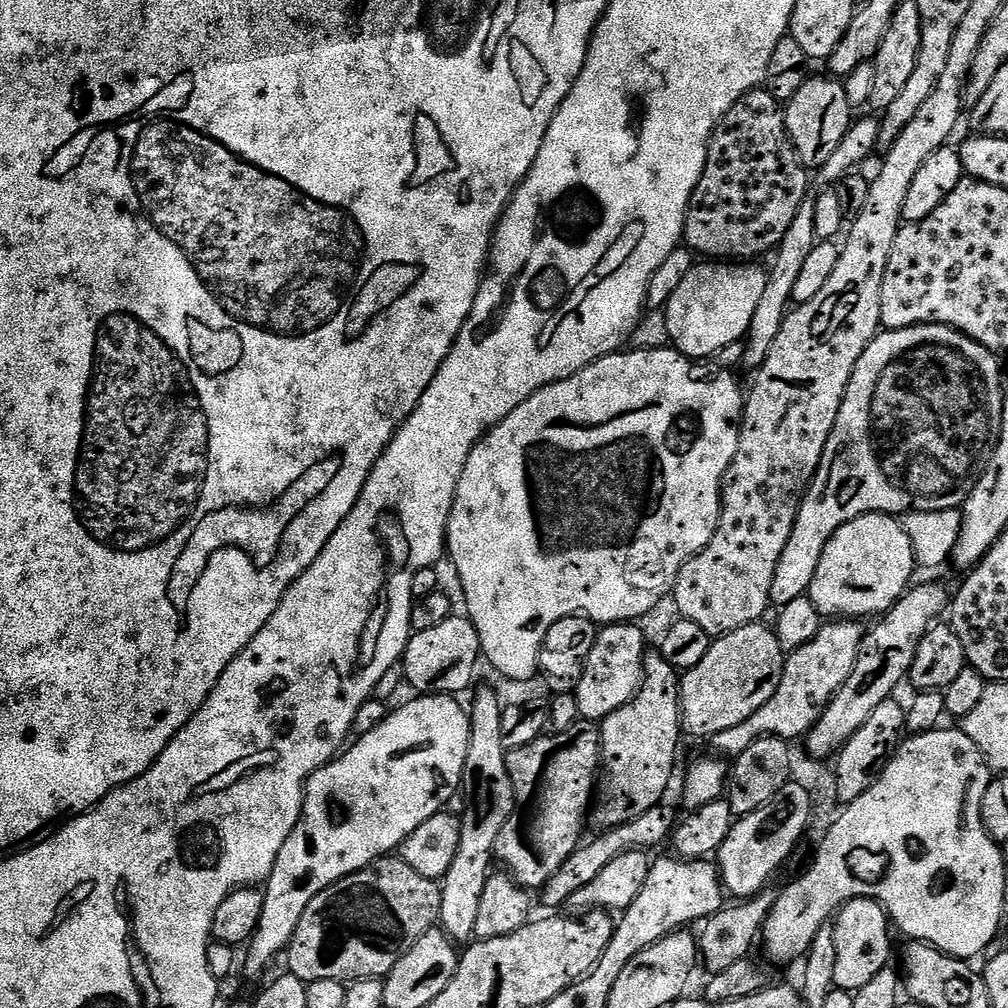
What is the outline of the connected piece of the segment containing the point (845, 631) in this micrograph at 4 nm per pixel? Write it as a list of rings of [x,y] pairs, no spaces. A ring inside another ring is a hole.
[[[852,618],[833,619],[831,622],[825,623],[818,630],[818,634],[814,634],[814,638],[810,642],[806,642],[806,646],[787,653],[782,670],[782,682],[778,682],[778,690],[770,698],[770,702],[766,702],[766,706],[758,706],[758,710],[754,714],[750,714],[750,718],[746,718],[746,722],[738,722],[738,726],[730,726],[730,730],[722,730],[717,736],[711,737],[710,744],[716,751],[713,753],[724,758],[737,758],[760,737],[776,737],[787,742],[794,742],[799,736],[800,739],[807,737],[808,731],[816,725],[818,718],[828,707],[832,695],[844,685],[846,678],[850,678],[850,674],[854,670],[856,659],[860,653],[860,643],[863,642],[866,631],[865,625],[860,624],[863,623]]]

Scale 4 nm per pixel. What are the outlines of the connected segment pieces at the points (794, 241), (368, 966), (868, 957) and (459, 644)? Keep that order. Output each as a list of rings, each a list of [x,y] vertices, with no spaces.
[[[806,198],[802,202],[802,206],[798,210],[798,214],[794,214],[794,222],[790,222],[790,230],[786,230],[786,234],[782,234],[782,242],[774,249],[774,257],[772,268],[767,269],[768,281],[766,282],[766,290],[762,290],[762,299],[758,301],[758,307],[754,310],[754,318],[750,318],[750,326],[748,334],[743,341],[744,359],[743,367],[749,370],[755,370],[762,366],[762,362],[766,362],[766,354],[770,354],[770,346],[774,346],[774,338],[778,338],[778,330],[782,330],[782,322],[784,317],[790,311],[790,305],[793,303],[792,295],[794,294],[794,285],[798,283],[798,274],[802,271],[802,265],[806,263],[806,257],[810,255],[810,250],[814,250],[814,246],[818,243],[816,239],[816,231],[814,230],[814,206],[815,199]]]
[[[399,855],[381,856],[309,902],[286,949],[287,971],[305,984],[322,978],[345,982],[383,978],[418,938],[439,925],[441,906],[437,881],[418,874]]]
[[[849,900],[834,917],[834,947],[837,961],[834,965],[834,982],[844,992],[857,992],[878,970],[889,967],[888,955],[892,952],[892,940],[888,937],[890,917],[876,900]]]
[[[453,614],[446,622],[430,630],[413,632],[402,657],[402,676],[416,694],[461,694],[473,687],[476,663],[482,653],[478,630],[464,614]]]

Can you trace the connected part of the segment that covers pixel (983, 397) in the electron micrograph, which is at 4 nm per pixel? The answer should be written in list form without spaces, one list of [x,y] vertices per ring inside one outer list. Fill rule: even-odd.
[[[915,324],[909,328],[889,328],[877,332],[876,337],[870,342],[870,346],[866,346],[866,350],[862,350],[862,358],[858,358],[858,362],[854,366],[854,374],[846,386],[846,394],[842,398],[842,406],[838,410],[838,418],[834,422],[834,430],[826,442],[826,450],[822,454],[822,462],[814,474],[812,483],[808,486],[808,491],[804,493],[804,500],[801,502],[800,509],[798,510],[798,518],[794,522],[794,530],[790,530],[790,542],[786,542],[786,550],[782,550],[782,558],[778,558],[778,566],[774,570],[774,582],[772,583],[771,603],[773,605],[779,606],[786,602],[794,602],[794,598],[808,595],[808,587],[814,582],[814,574],[818,574],[818,562],[822,558],[822,550],[826,550],[826,542],[830,542],[832,535],[842,526],[846,526],[846,522],[850,522],[859,516],[865,516],[868,512],[903,514],[905,512],[925,512],[926,510],[950,510],[951,508],[960,508],[963,506],[966,498],[970,494],[970,490],[974,490],[974,486],[980,480],[980,475],[986,470],[986,466],[998,446],[998,434],[1002,430],[1002,402],[1006,398],[1006,392],[1004,392],[1004,376],[1000,373],[1000,360],[1001,357],[997,353],[986,350],[986,346],[974,342],[970,337],[962,335],[958,330],[954,330],[945,324]]]

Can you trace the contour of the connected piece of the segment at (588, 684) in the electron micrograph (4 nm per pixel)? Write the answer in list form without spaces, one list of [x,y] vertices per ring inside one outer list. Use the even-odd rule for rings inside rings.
[[[636,622],[626,624],[609,624],[601,627],[596,633],[594,650],[590,650],[590,658],[586,658],[582,678],[574,693],[578,702],[581,717],[593,722],[602,722],[614,710],[626,706],[635,698],[644,679],[644,632]]]

